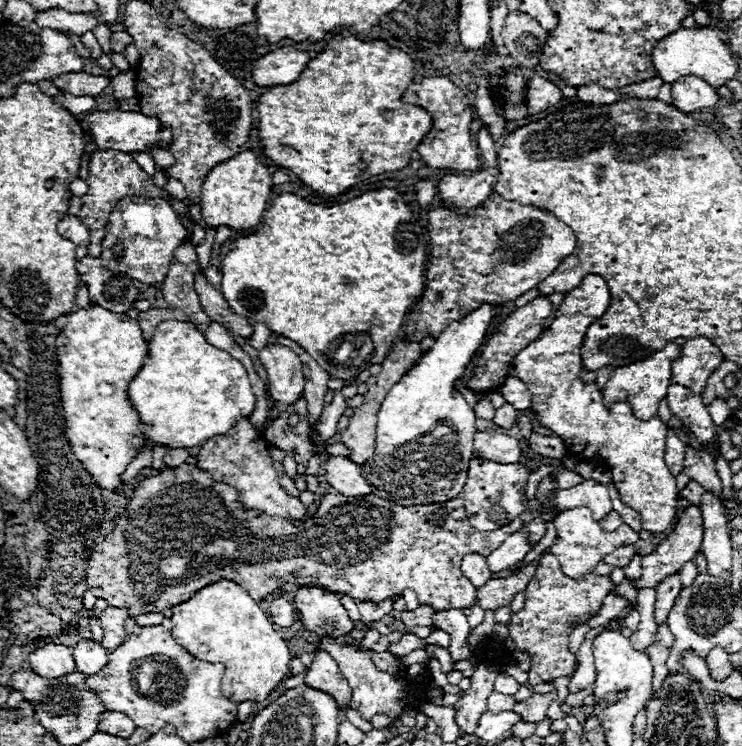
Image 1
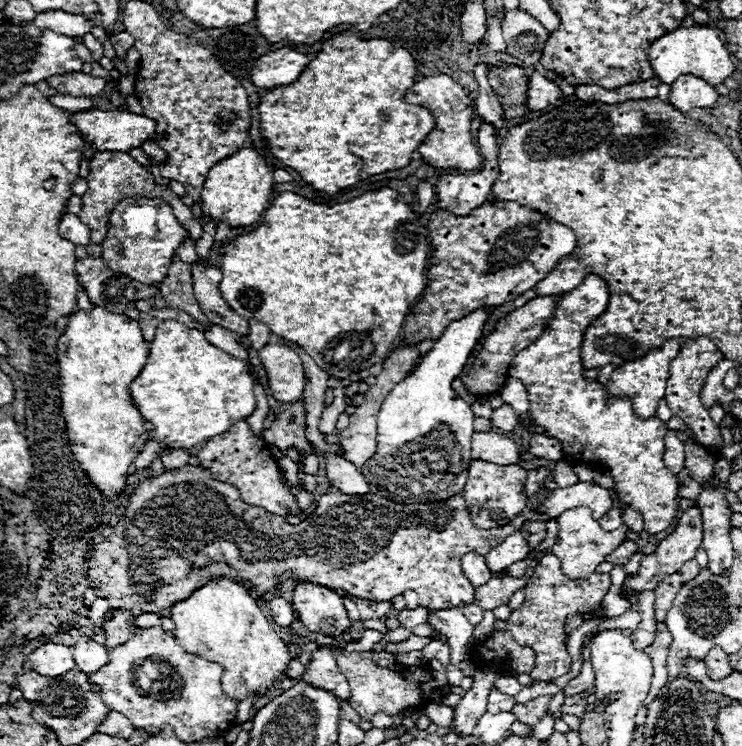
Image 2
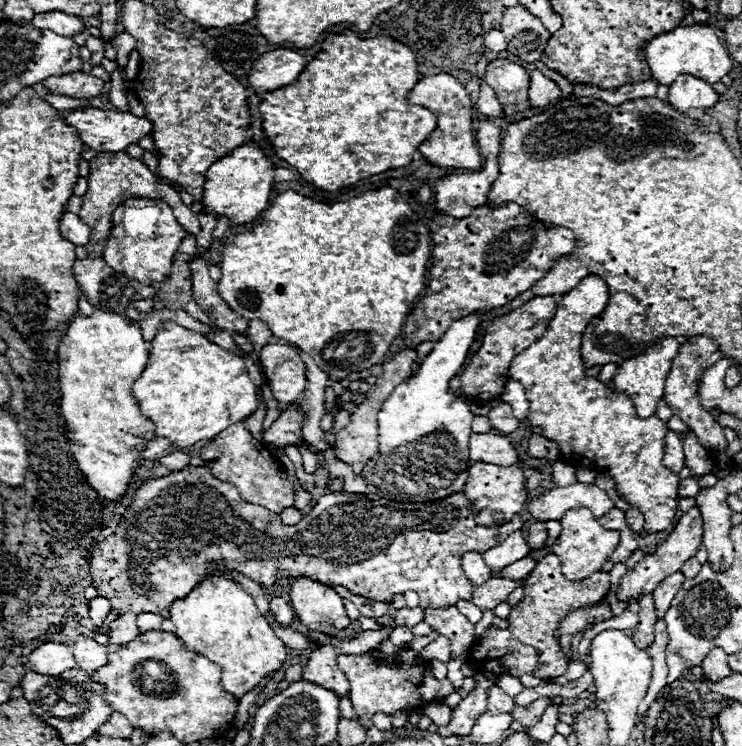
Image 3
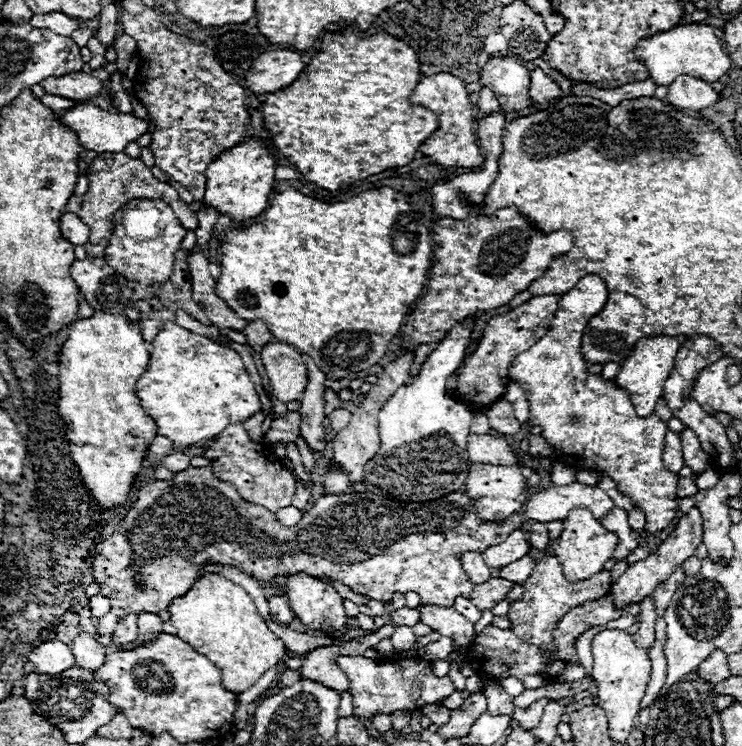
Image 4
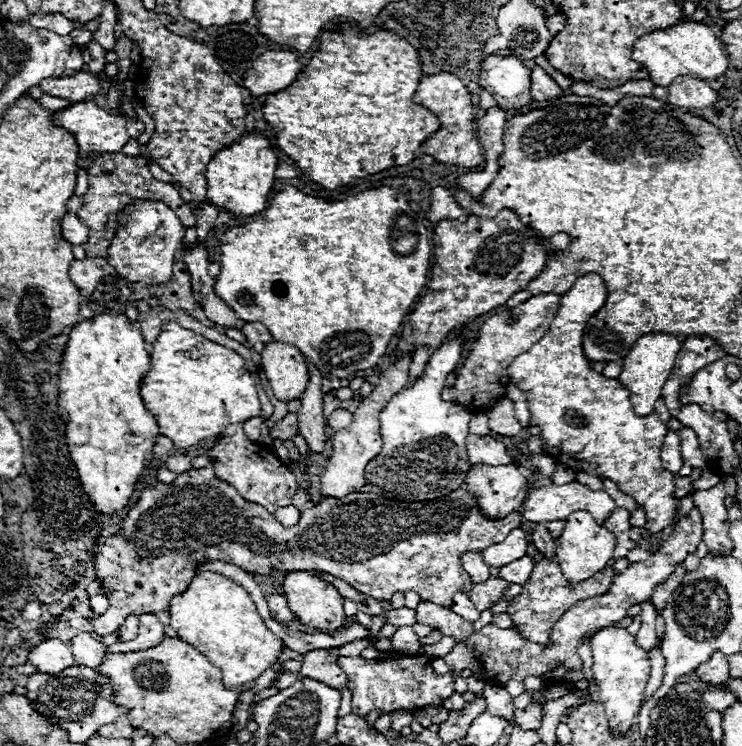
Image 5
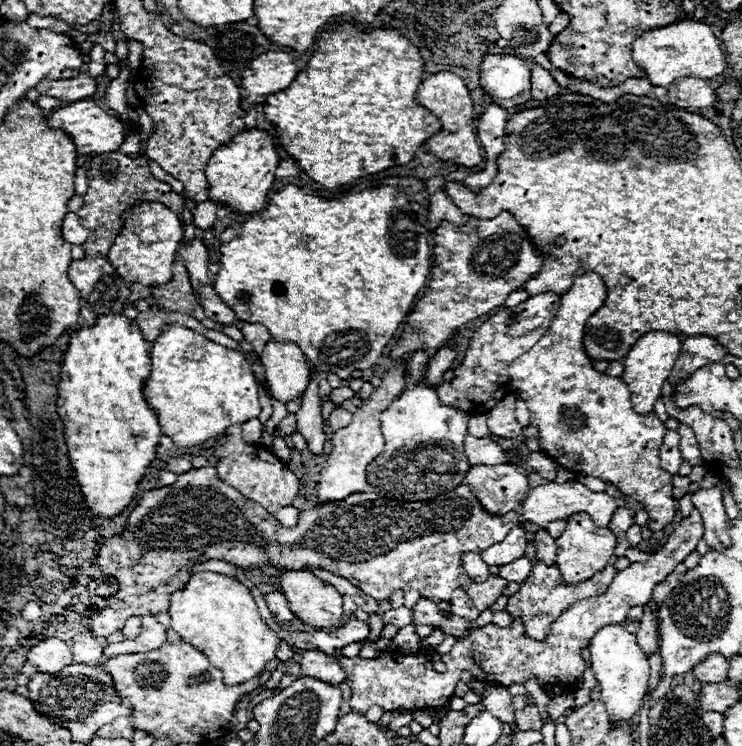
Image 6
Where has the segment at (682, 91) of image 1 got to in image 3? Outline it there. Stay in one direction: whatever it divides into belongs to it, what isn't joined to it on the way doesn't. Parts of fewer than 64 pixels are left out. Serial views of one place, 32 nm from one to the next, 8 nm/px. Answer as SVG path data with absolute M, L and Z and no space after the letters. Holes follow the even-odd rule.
M682 74L670 84L668 104L672 104L678 112L688 112L690 108L712 108L718 98L718 92L708 82Z

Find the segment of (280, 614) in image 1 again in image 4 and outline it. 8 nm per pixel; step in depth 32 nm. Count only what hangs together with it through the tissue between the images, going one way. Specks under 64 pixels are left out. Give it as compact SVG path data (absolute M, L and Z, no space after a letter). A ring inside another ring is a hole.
M270 596L268 604L270 604L270 616L274 622L288 624L294 618L294 612L292 612L286 596Z

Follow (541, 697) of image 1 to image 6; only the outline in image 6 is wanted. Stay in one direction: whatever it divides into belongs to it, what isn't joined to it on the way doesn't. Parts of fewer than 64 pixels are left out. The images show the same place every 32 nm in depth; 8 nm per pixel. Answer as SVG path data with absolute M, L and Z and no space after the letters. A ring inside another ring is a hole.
M530 704L524 710L516 710L514 724L520 730L540 730L542 728L542 720L540 720L540 712L538 712L536 704Z

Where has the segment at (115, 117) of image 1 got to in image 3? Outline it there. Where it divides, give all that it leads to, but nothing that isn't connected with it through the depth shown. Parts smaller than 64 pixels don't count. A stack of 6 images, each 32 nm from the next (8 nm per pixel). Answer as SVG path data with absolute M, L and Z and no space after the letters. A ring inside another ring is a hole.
M84 108L84 110L74 110L66 116L66 122L74 126L80 132L80 138L86 146L94 148L96 152L118 152L126 150L130 144L138 144L144 136L152 134L152 122L148 118L134 116L130 112L106 112L100 108Z

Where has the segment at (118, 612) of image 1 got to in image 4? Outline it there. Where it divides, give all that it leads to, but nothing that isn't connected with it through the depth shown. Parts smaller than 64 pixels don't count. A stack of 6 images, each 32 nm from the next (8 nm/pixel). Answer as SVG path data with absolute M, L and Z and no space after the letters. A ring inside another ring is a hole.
M126 614L118 626L112 632L112 642L114 644L126 644L126 642L134 642L138 638L138 626L136 626L138 616L136 614Z

